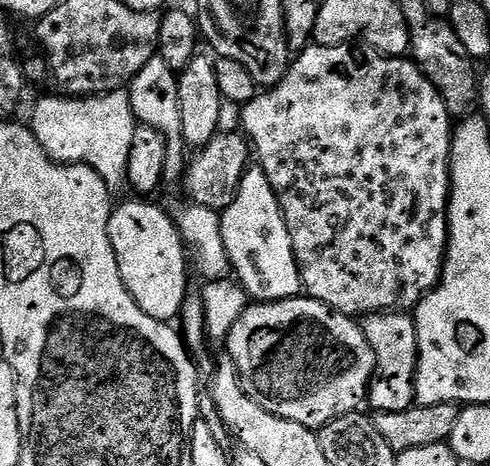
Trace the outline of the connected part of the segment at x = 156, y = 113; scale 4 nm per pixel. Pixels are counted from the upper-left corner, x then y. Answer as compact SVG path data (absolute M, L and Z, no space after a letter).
M154 57L148 61L146 68L134 76L134 80L127 87L126 93L132 113L136 117L137 123L141 126L158 128L166 140L166 168L164 169L165 183L179 183L186 173L186 143L182 136L182 104L178 104L178 84L180 83L177 71L166 64L166 60Z

